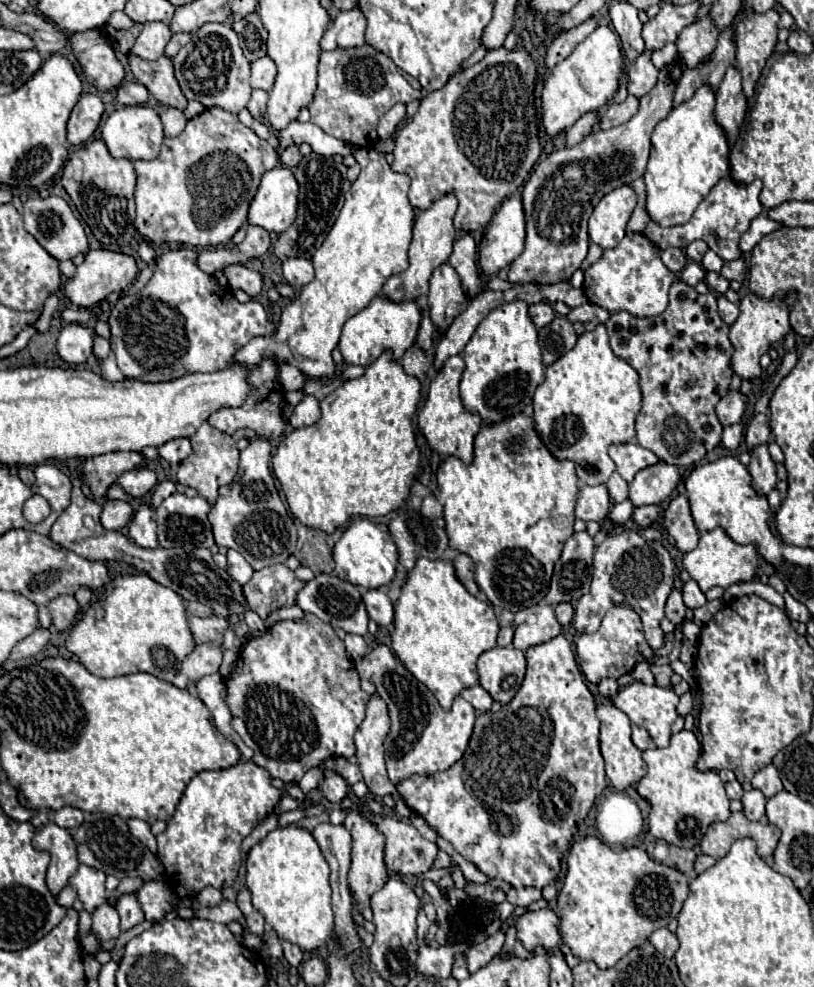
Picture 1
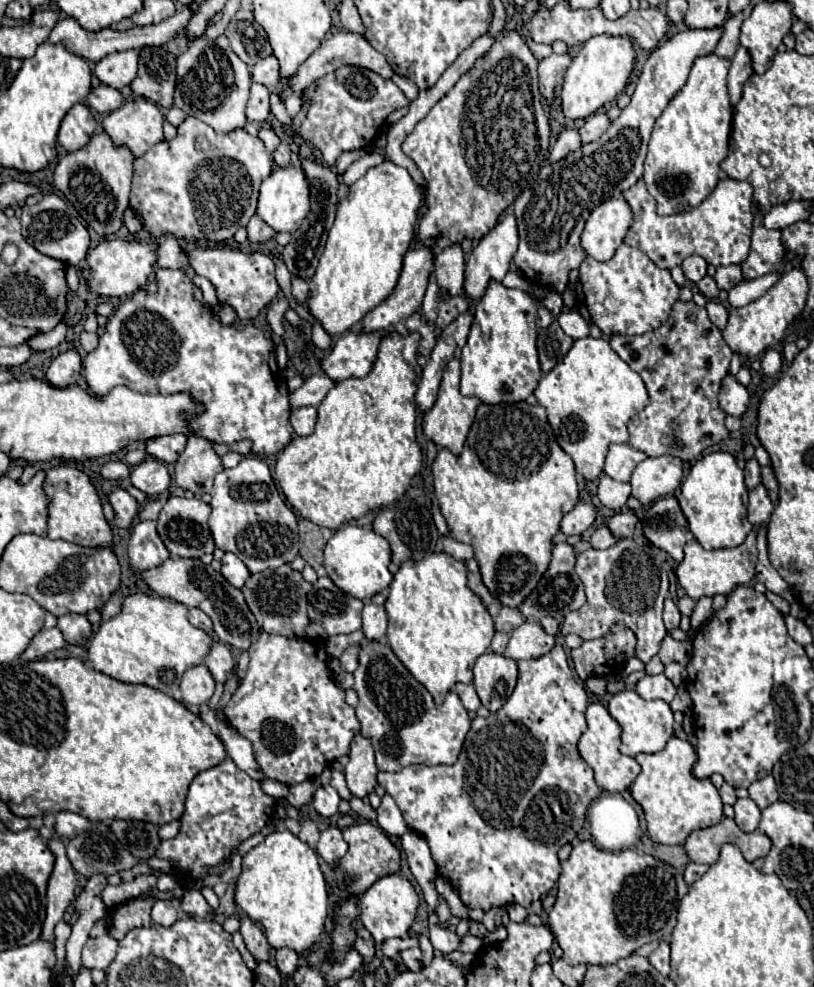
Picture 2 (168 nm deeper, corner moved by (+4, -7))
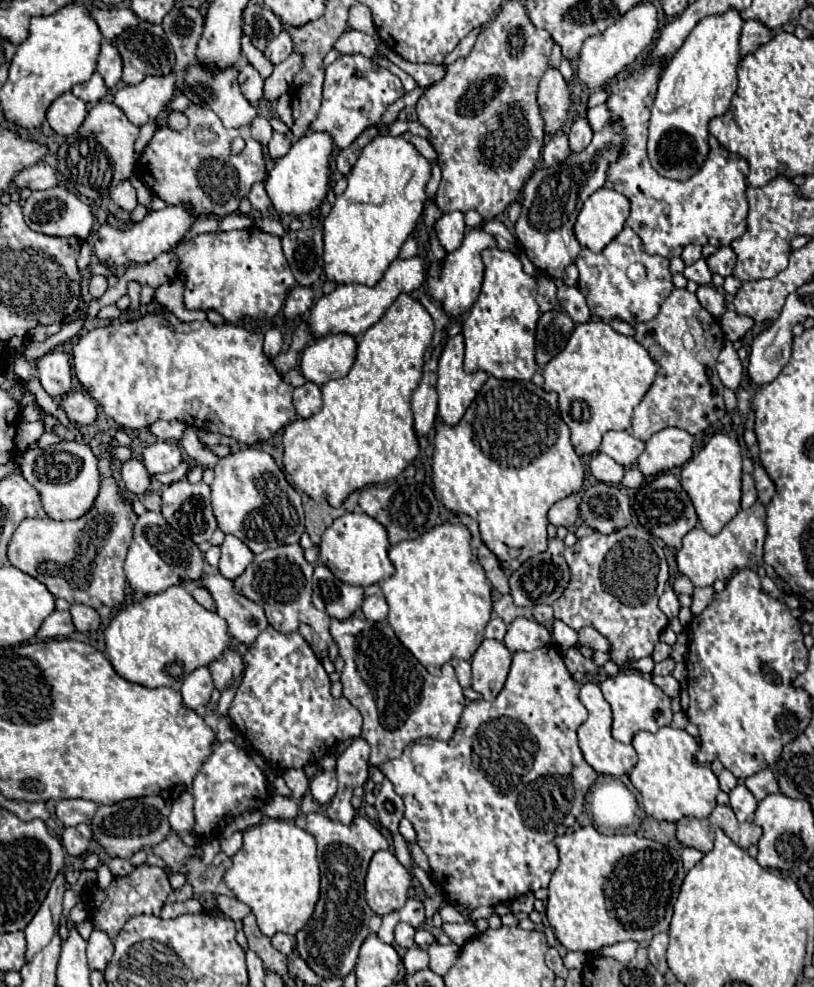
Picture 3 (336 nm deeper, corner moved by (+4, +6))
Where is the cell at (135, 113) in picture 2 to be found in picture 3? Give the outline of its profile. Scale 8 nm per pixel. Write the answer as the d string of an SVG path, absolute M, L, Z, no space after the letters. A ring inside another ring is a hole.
M147 77L137 85L125 85L115 91L113 103L123 109L125 117L143 127L145 123L153 123L159 113L167 107L175 91L175 77Z

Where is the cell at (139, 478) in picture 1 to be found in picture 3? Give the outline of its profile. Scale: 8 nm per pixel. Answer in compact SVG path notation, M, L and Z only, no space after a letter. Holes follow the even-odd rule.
M157 441L143 449L141 461L143 461L145 469L151 475L155 475L155 473L165 473L165 471L175 469L183 461L183 455L181 455L181 449L177 447L177 443Z

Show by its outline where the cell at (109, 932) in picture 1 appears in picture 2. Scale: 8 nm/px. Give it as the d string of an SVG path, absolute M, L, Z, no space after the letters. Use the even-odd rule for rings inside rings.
M109 934L97 936L97 938L89 938L85 948L83 948L83 964L93 970L107 970L109 964L113 962L117 954L117 940L111 938Z

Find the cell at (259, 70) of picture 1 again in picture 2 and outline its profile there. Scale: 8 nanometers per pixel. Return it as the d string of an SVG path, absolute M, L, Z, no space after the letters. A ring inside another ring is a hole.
M267 56L261 62L257 62L251 68L251 80L267 86L269 90L277 90L279 88L279 80L281 80L277 58L275 56Z

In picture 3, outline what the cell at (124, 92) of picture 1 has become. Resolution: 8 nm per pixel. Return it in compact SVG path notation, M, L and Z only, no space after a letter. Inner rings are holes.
M93 73L93 77L89 81L75 85L71 89L71 93L75 93L85 103L97 103L109 95L109 89L107 89L107 85L103 85L103 77L99 77L99 73Z

